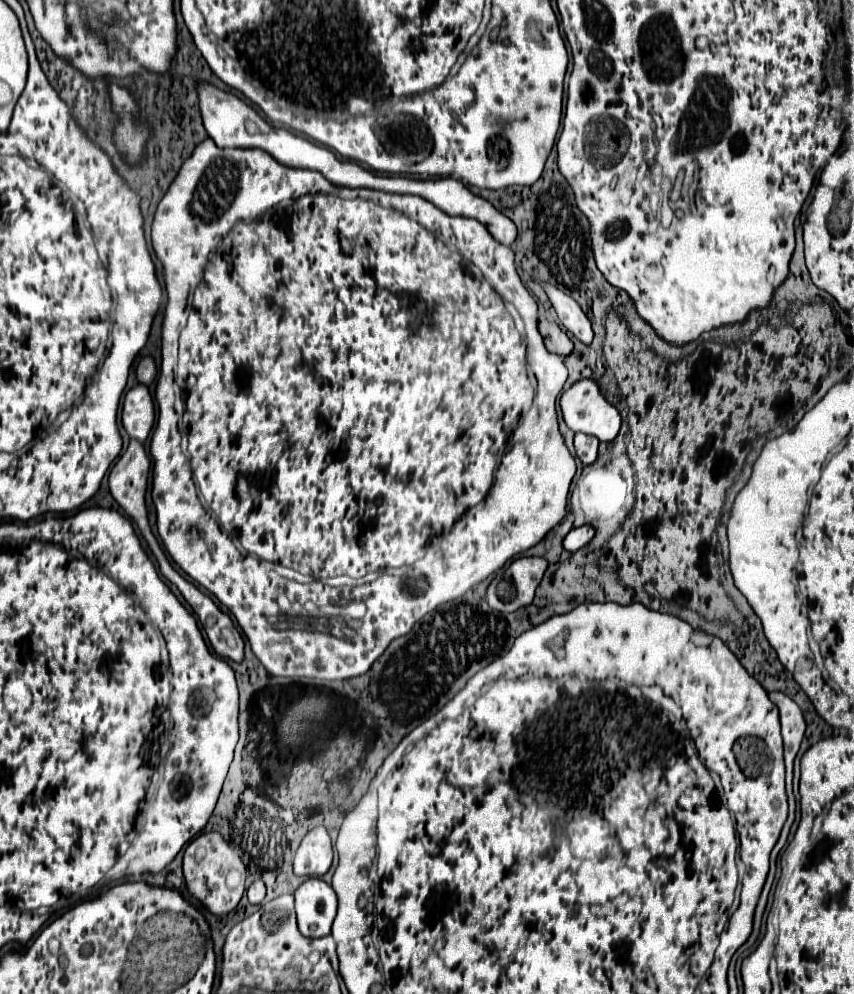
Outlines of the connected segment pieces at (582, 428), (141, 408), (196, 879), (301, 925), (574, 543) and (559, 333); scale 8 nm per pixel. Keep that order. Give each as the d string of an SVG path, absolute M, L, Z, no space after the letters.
M592 379L574 383L560 399L562 415L572 431L596 437L598 441L614 441L620 431L620 413L612 407Z
M134 385L126 397L122 407L122 427L130 435L130 439L146 441L154 425L154 403L146 385Z
M202 833L196 837L184 851L184 881L188 893L198 899L212 915L222 915L222 911L234 911L238 899L244 895L244 879L246 867L228 843L224 843L222 835L218 833Z
M312 877L296 889L296 915L298 929L304 937L326 937L330 935L332 921L336 917L336 893L334 889Z
M582 525L582 527L574 527L566 539L564 539L564 549L566 551L578 551L580 547L584 547L586 543L590 543L594 537L594 529L590 525Z
M542 321L540 323L540 333L544 337L544 345L550 353L558 353L562 357L570 355L572 353L572 341L568 339L568 335L554 323L548 323L548 321Z

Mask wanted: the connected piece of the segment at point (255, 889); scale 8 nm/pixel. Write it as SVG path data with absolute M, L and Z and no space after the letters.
M254 881L254 883L248 887L246 895L248 895L248 901L250 901L252 905L262 903L262 899L264 899L264 895L266 895L266 887L264 887L264 883L262 883L262 881Z

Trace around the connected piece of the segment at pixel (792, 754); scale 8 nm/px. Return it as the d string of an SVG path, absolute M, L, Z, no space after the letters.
M774 691L768 697L780 711L782 739L784 739L784 761L786 761L786 789L788 789L788 797L794 799L792 797L792 777L794 777L792 767L794 767L794 759L796 759L796 753L798 753L802 737L804 737L806 723L804 723L800 707L788 695Z

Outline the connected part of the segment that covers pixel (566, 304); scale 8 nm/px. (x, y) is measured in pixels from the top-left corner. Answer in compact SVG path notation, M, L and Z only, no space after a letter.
M544 285L544 291L548 293L550 303L554 305L558 319L566 327L566 331L572 333L578 341L590 345L592 343L592 327L590 327L588 317L580 309L580 305L568 293L564 293L552 285Z

